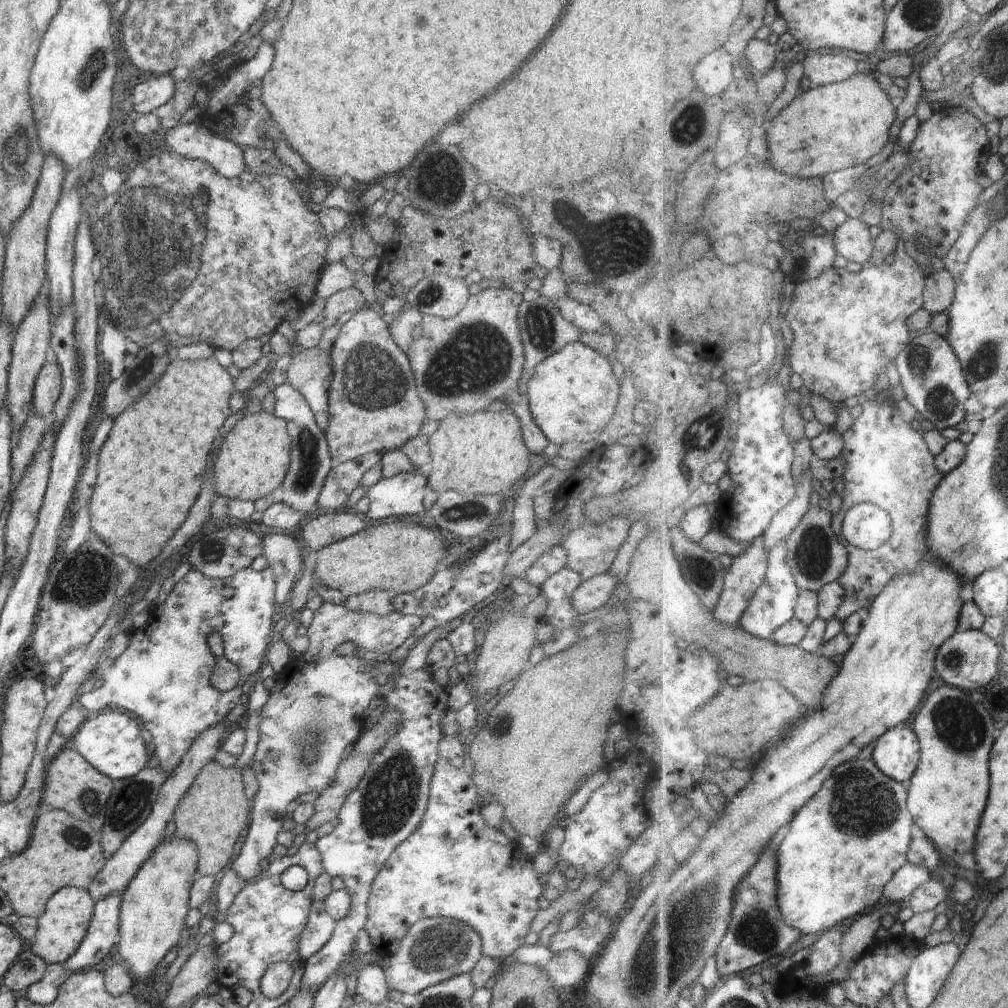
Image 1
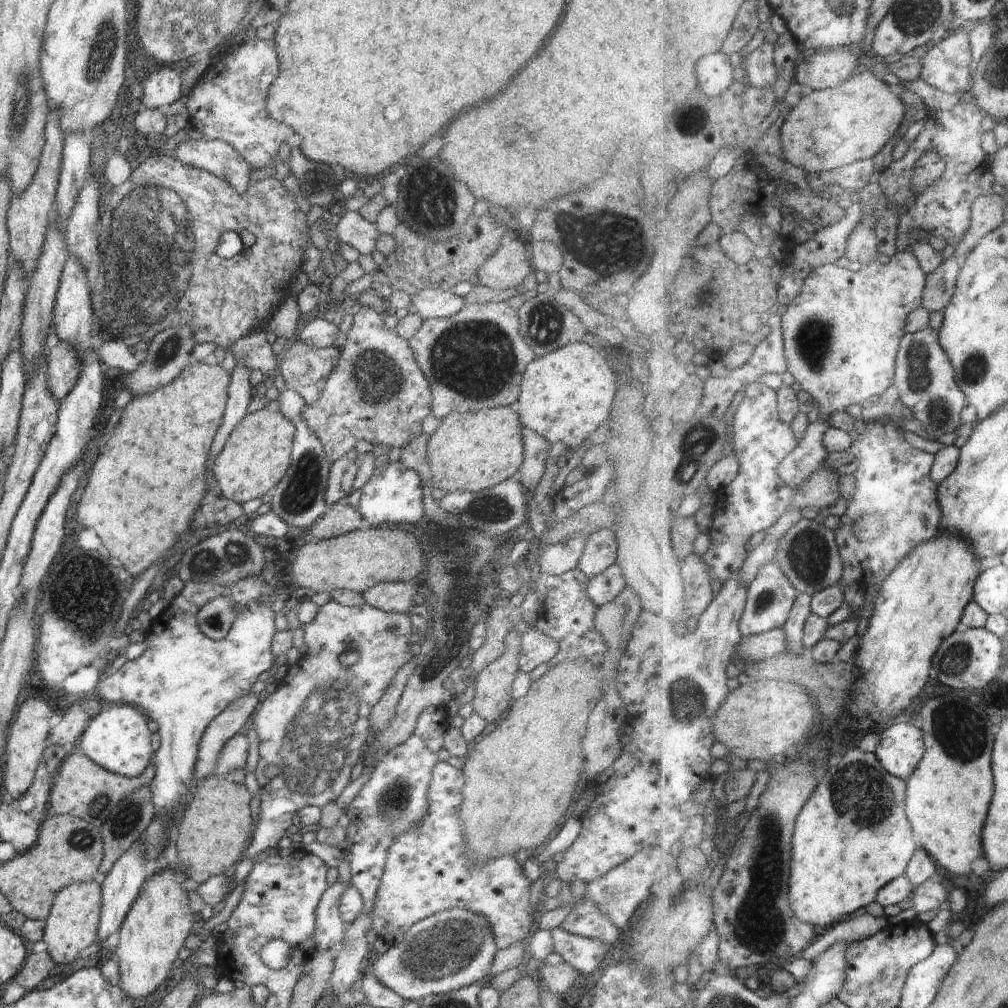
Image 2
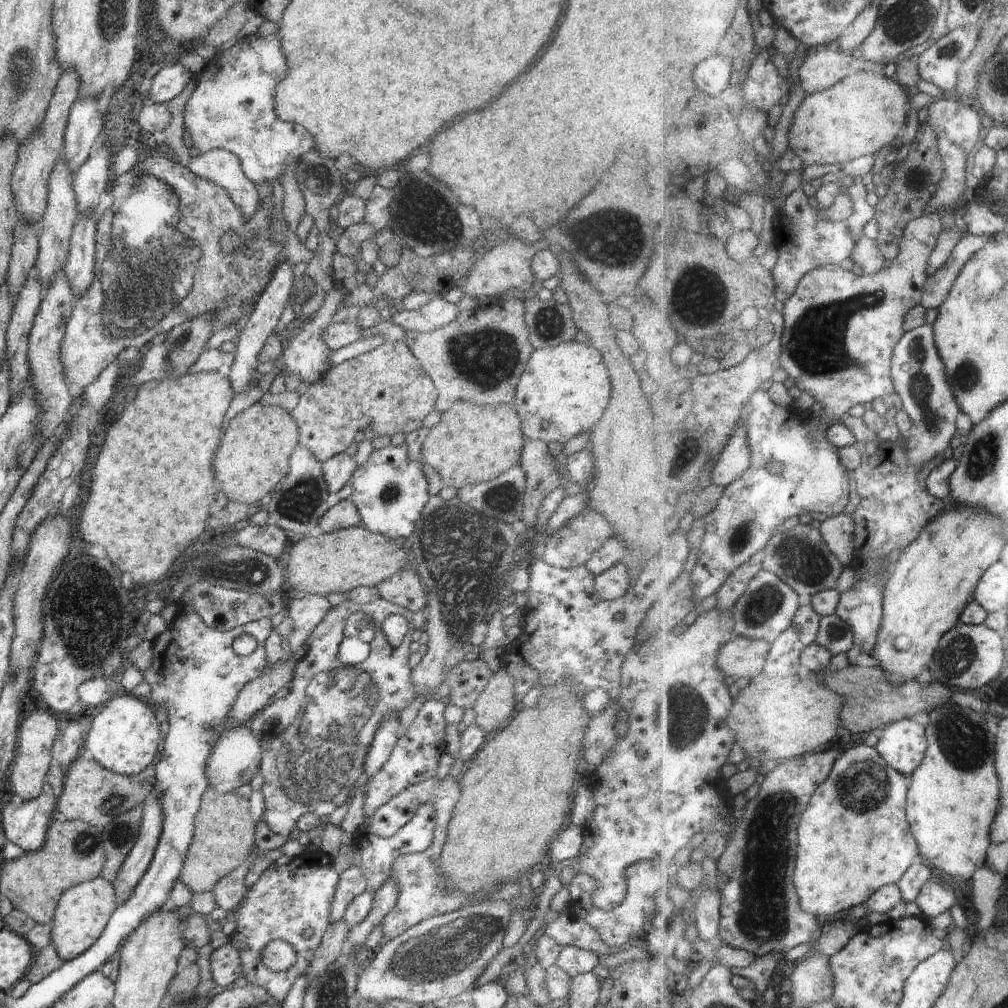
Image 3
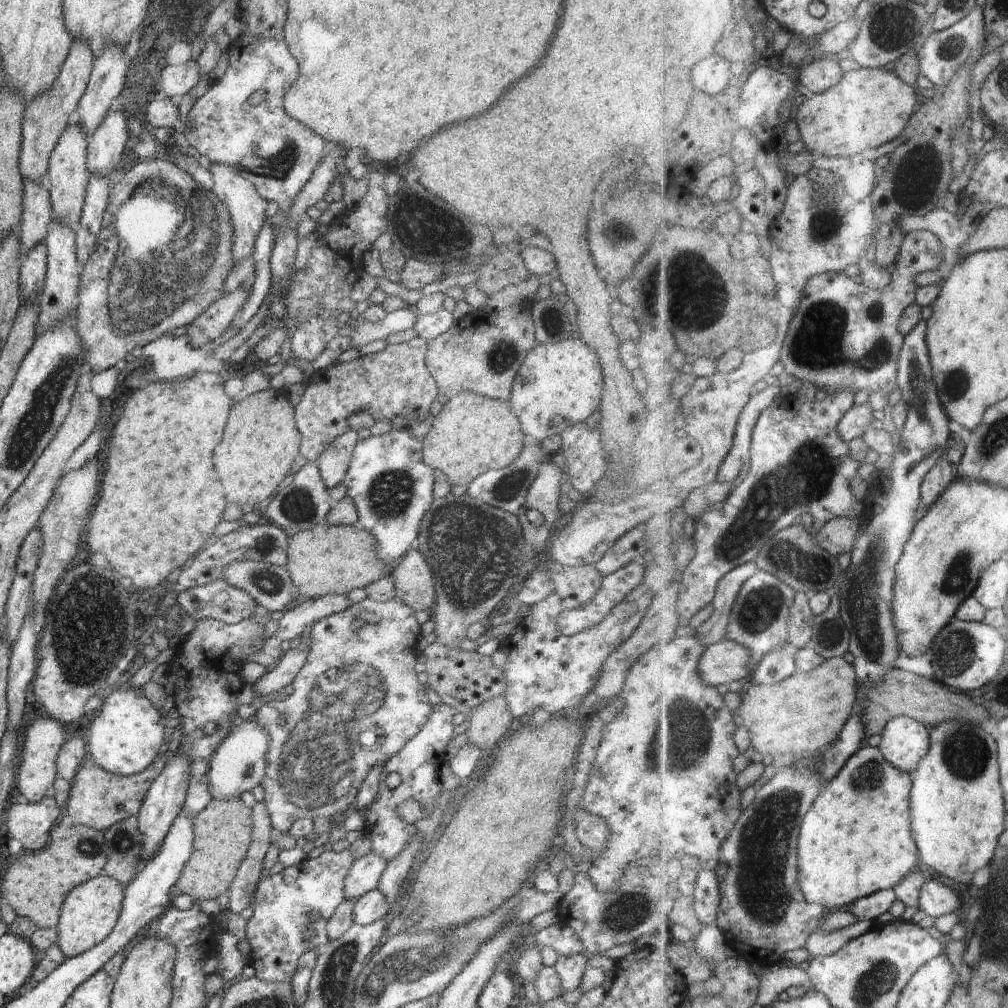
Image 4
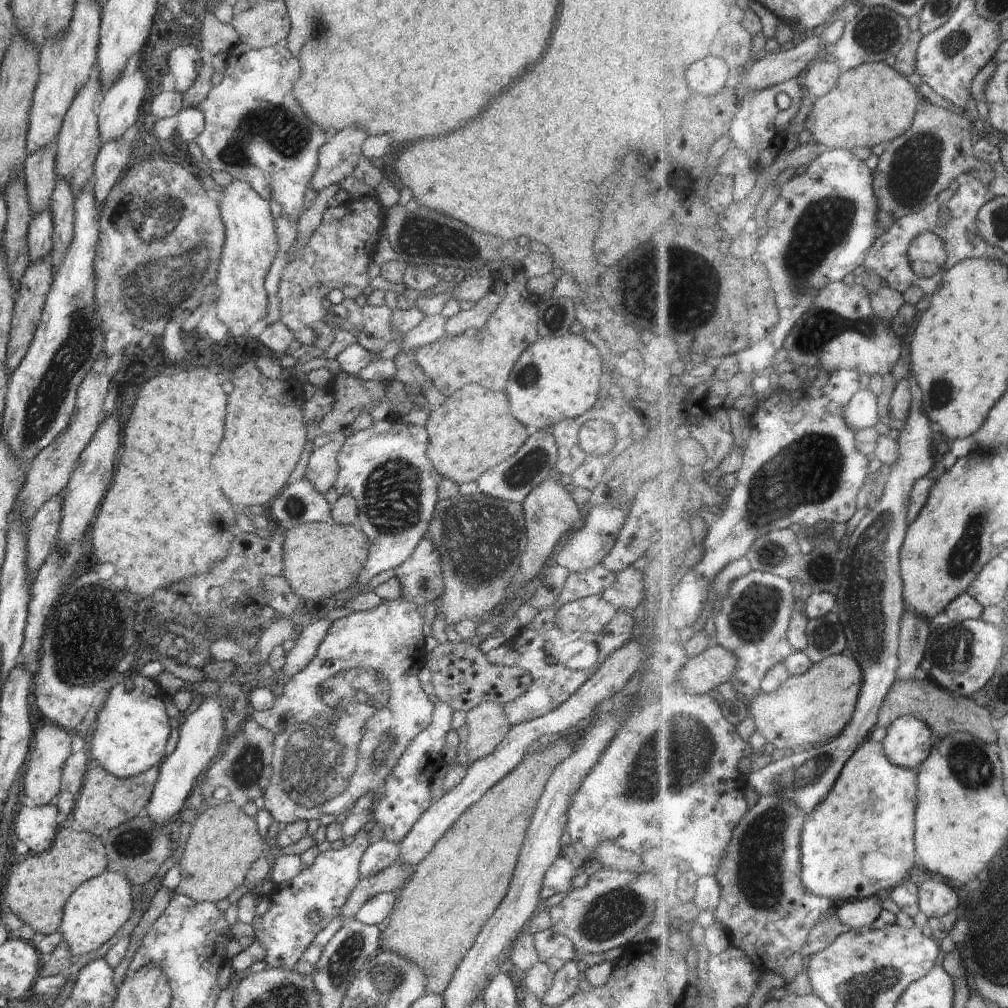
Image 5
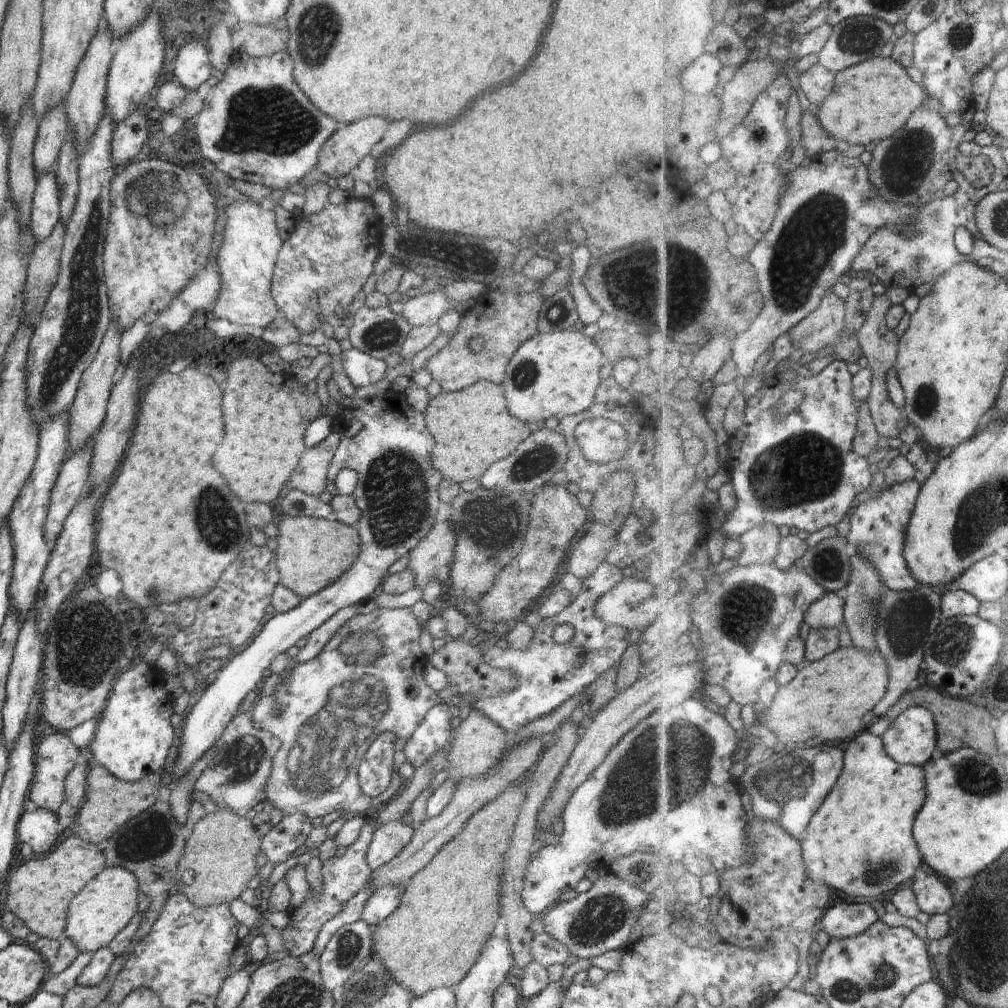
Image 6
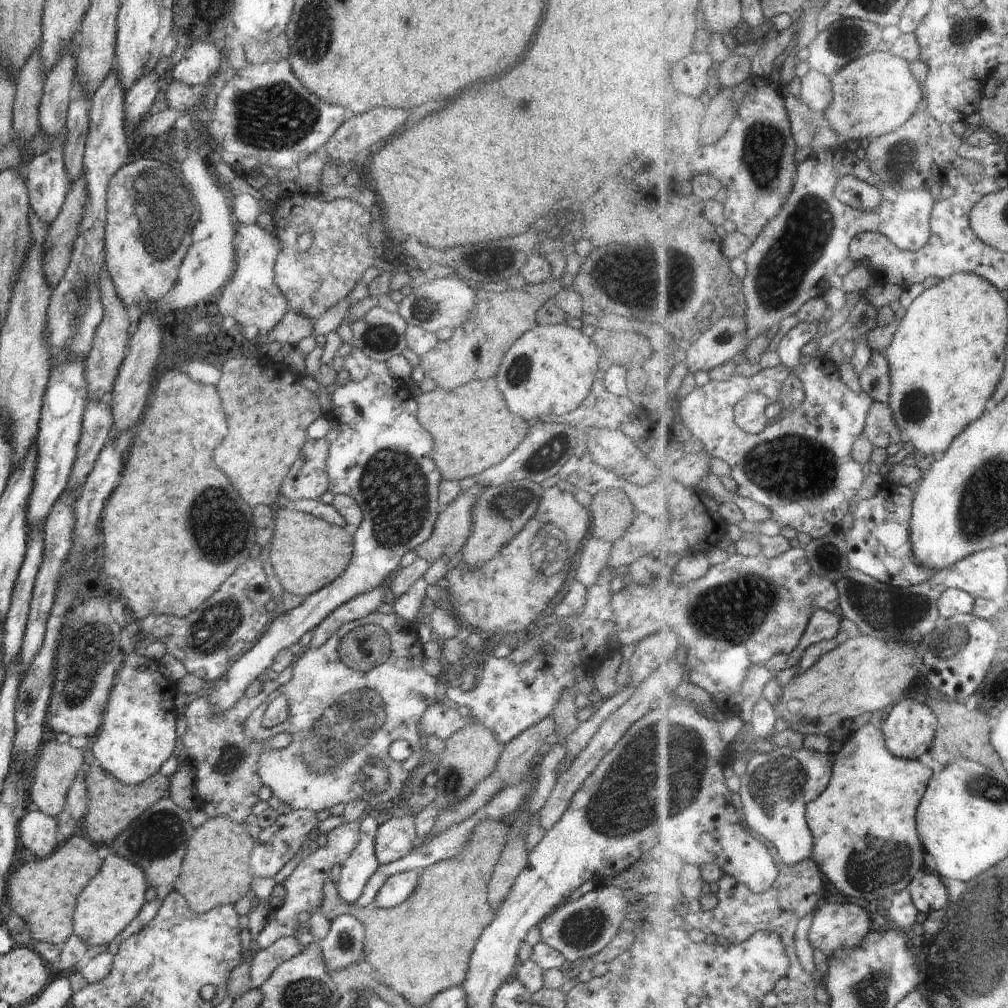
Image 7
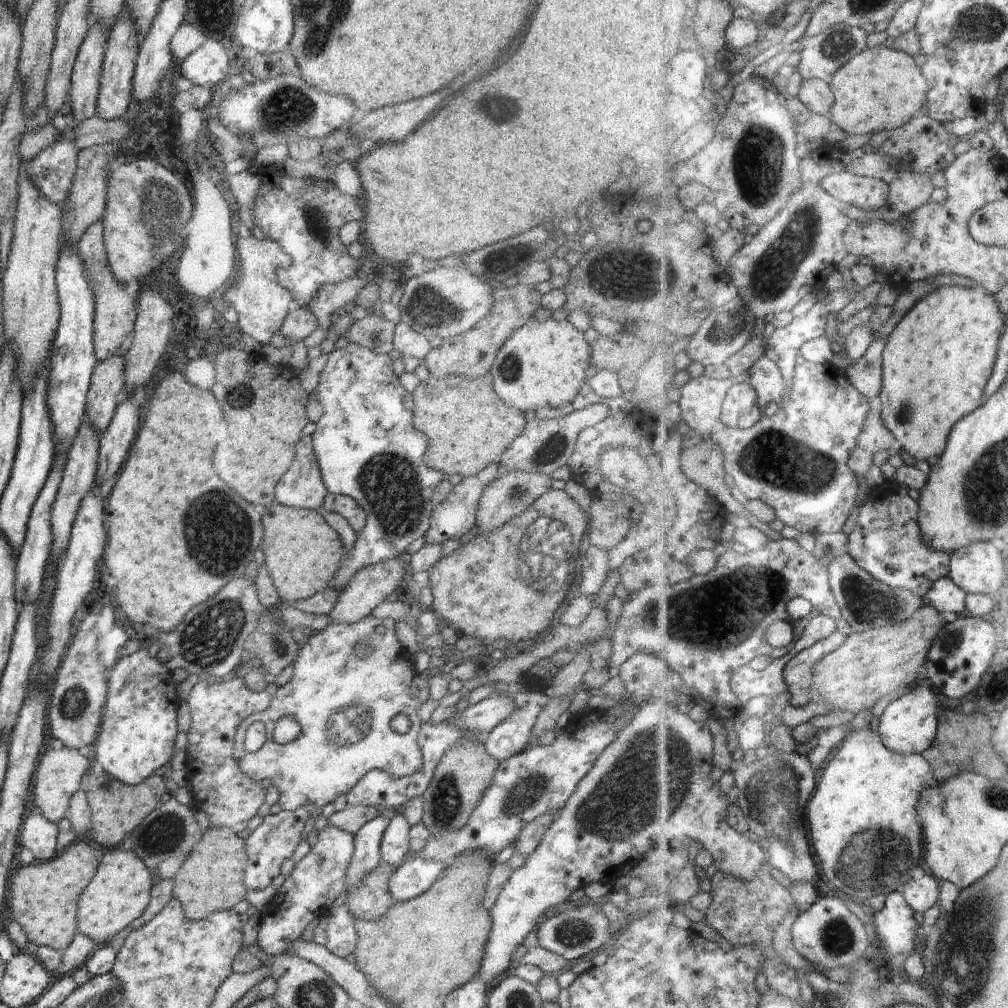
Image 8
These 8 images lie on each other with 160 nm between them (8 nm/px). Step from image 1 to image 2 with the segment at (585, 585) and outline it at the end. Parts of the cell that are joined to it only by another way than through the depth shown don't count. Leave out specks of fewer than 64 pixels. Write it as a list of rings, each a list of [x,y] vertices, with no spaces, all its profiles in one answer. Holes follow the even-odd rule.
[[[614,564],[590,578],[586,594],[599,607],[612,602],[626,587],[622,569],[618,564]]]

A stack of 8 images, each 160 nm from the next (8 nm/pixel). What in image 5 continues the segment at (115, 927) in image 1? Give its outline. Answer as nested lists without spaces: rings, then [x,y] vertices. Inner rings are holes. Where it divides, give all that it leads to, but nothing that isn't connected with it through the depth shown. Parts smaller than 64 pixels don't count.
[[[216,694],[204,700],[196,711],[178,723],[180,731],[176,748],[159,764],[159,775],[145,808],[145,815],[156,826],[164,826],[176,812],[181,813],[184,810],[196,782],[218,754],[218,746],[224,739],[222,736],[225,731],[225,711]]]

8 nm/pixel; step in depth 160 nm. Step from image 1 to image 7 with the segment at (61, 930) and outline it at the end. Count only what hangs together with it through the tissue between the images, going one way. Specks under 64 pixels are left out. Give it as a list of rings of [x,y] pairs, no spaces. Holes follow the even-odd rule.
[[[109,855],[100,870],[78,895],[73,916],[73,933],[86,944],[111,947],[115,938],[138,916],[142,905],[150,898],[144,871],[125,858]]]

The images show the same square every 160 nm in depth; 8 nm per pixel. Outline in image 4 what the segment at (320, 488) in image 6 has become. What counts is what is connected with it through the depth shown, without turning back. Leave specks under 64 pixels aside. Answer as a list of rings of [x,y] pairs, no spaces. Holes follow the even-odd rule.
[[[350,429],[336,437],[336,440],[326,447],[320,458],[317,458],[315,465],[320,471],[323,483],[329,490],[341,484],[346,476],[357,442],[358,433]]]

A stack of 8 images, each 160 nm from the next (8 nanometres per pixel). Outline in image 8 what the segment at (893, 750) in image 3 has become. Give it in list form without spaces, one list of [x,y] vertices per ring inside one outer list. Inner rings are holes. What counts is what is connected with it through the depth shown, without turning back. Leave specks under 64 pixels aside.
[[[922,687],[910,689],[909,693],[901,695],[892,701],[882,715],[879,732],[884,742],[892,746],[892,750],[902,754],[924,754],[931,748],[939,736],[938,710],[936,694]]]

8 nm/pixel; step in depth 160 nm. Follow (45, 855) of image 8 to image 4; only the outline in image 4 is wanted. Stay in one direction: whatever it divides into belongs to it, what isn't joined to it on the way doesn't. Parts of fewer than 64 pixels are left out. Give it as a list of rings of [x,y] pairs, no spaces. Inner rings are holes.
[[[52,793],[41,801],[14,804],[7,810],[7,835],[20,841],[27,852],[43,849],[49,841],[54,820],[60,816],[61,806]]]

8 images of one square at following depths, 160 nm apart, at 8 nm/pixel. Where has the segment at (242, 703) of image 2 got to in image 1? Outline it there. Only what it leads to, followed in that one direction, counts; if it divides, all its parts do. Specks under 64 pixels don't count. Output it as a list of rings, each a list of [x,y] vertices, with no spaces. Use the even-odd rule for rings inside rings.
[[[218,725],[210,727],[203,733],[200,733],[195,742],[188,749],[188,752],[183,756],[180,764],[174,768],[172,774],[166,779],[166,782],[161,786],[158,798],[154,803],[152,812],[148,818],[122,843],[122,846],[105,862],[104,868],[93,878],[93,881],[88,886],[87,891],[91,894],[94,902],[110,897],[111,895],[120,895],[128,886],[128,883],[134,875],[139,871],[139,868],[144,864],[148,855],[154,850],[154,847],[164,838],[166,825],[173,819],[174,811],[183,799],[184,794],[190,785],[195,781],[200,769],[206,766],[210,761],[214,761],[214,755],[219,750],[218,744],[225,736],[226,728],[230,725]]]

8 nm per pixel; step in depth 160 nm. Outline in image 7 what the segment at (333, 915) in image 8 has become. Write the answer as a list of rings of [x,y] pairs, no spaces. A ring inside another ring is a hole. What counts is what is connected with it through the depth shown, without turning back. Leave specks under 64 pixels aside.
[[[341,914],[331,920],[326,936],[318,942],[325,966],[337,971],[363,960],[365,928],[356,917]]]

